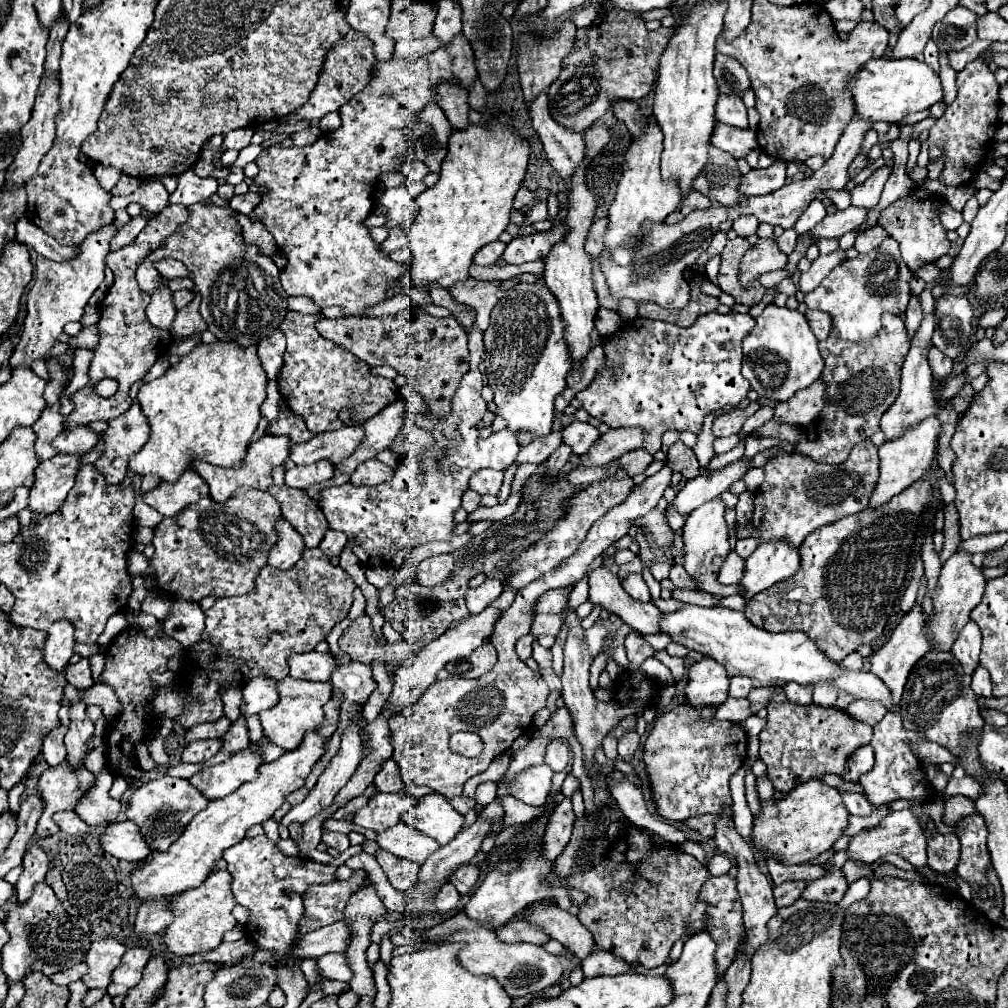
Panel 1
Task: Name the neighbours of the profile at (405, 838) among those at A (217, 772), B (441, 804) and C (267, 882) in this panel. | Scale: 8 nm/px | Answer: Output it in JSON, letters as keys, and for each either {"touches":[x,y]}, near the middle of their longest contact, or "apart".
{"A":"apart","B":{"touches":[421,832]},"C":"apart"}

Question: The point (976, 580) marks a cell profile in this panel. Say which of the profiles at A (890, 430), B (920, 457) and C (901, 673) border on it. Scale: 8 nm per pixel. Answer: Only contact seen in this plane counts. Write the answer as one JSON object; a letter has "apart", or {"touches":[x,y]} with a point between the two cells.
{"A":"apart","B":"apart","C":{"touches":[929,633]}}

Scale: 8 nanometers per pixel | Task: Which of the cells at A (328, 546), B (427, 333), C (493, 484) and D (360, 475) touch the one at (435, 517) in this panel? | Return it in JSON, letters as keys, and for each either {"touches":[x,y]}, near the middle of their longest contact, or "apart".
{"A":{"touches":[342,531]},"B":{"touches":[426,403]},"C":{"touches":[483,468]},"D":{"touches":[372,485]}}

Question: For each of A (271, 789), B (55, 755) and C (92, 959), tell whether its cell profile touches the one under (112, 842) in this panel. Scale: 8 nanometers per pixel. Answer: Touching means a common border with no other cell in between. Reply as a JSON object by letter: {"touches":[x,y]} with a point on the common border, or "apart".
{"A":{"touches":[144,858]},"B":"apart","C":"apart"}

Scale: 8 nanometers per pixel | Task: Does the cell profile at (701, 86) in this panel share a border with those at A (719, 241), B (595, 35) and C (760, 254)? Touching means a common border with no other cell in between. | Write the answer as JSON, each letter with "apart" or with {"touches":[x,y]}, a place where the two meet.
{"A":"apart","B":{"touches":[661,56]},"C":"apart"}

